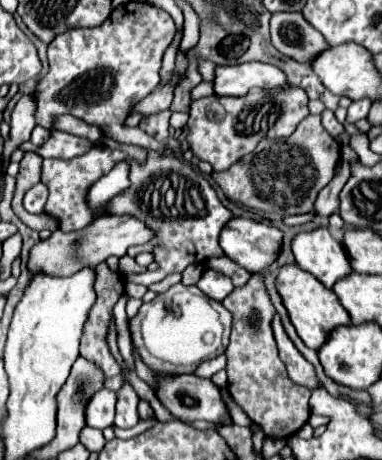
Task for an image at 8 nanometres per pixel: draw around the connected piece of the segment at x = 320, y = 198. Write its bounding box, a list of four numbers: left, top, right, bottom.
[313,162,351,218]

